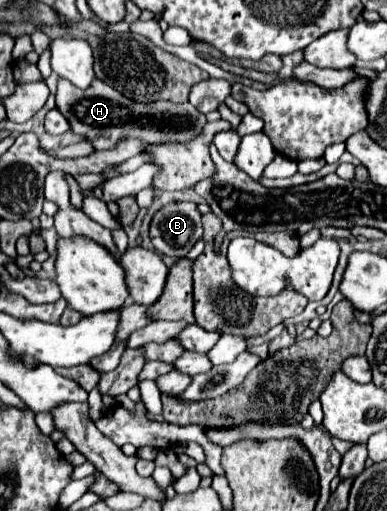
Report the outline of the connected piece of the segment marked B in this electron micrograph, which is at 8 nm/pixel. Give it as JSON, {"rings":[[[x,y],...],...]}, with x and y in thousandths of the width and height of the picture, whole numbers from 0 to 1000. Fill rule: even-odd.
{"rings":[[[504,395],[432,399],[390,434],[390,474],[401,489],[447,505],[478,505],[519,462],[519,415]]]}

